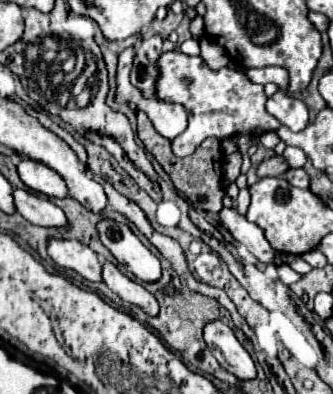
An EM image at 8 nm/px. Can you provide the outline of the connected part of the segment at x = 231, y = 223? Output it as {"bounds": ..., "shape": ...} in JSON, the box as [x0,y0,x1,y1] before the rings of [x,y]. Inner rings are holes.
{"bounds":[220,207,284,267],"shape":[[[224,207],[224,209],[220,211],[220,219],[222,219],[224,227],[232,233],[232,237],[234,237],[238,243],[246,245],[248,251],[250,251],[258,261],[262,261],[262,263],[266,263],[266,265],[274,265],[274,267],[278,267],[278,265],[284,263],[280,257],[276,257],[276,251],[270,247],[264,231],[262,231],[258,225],[250,223],[246,217],[242,217],[234,207],[232,207],[232,209],[226,209],[226,207]]]}

